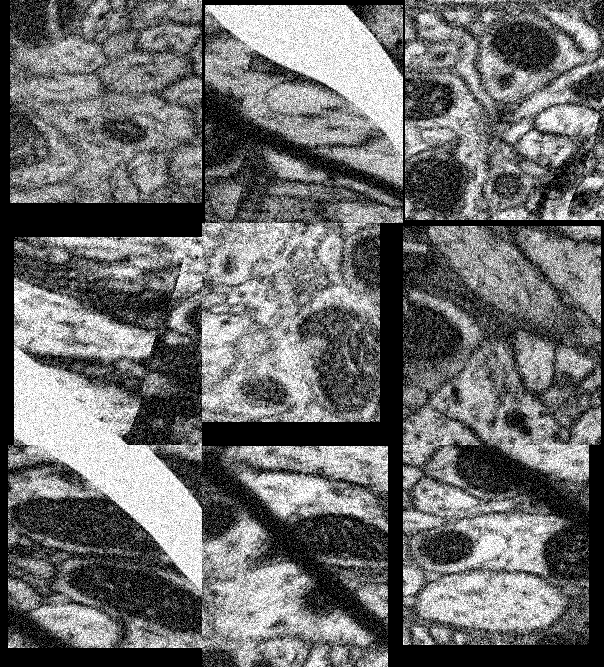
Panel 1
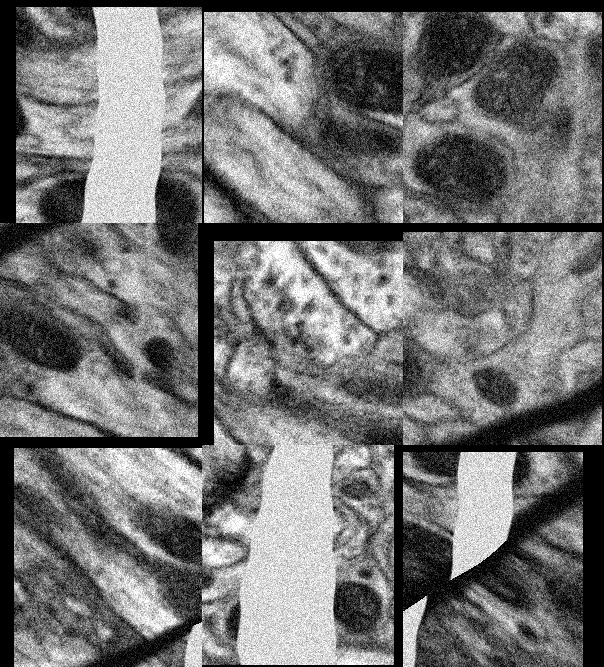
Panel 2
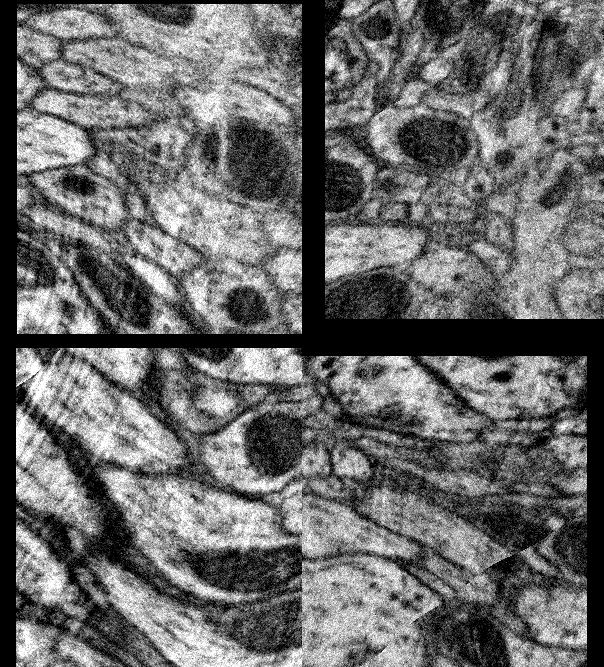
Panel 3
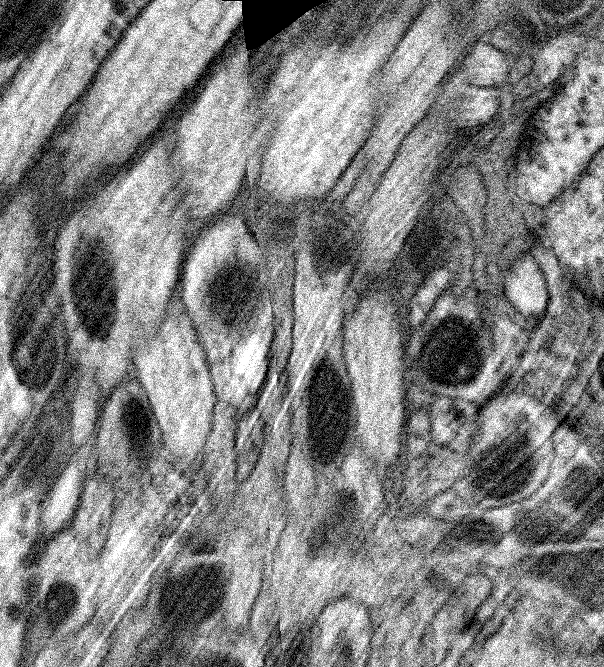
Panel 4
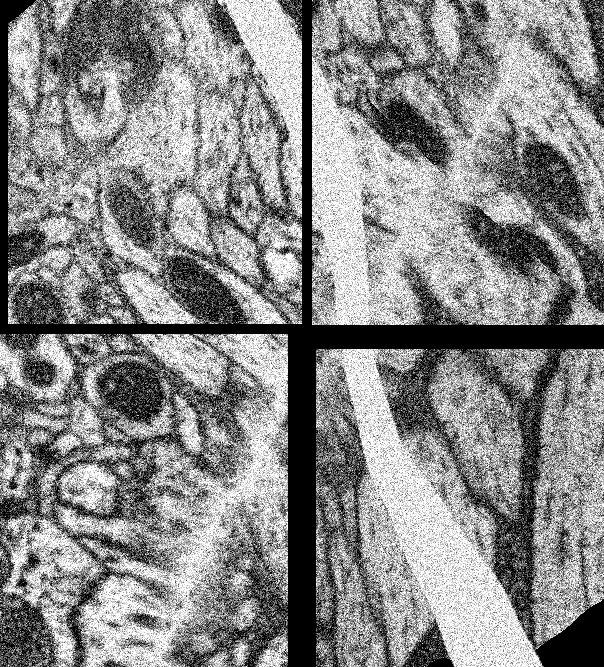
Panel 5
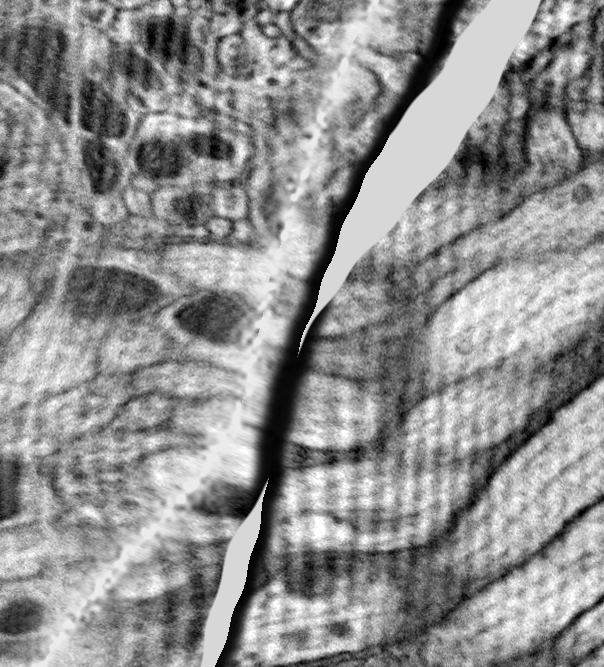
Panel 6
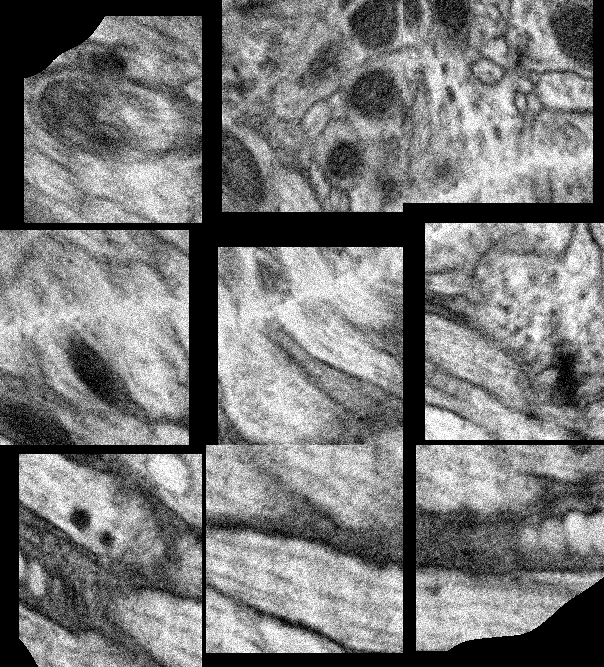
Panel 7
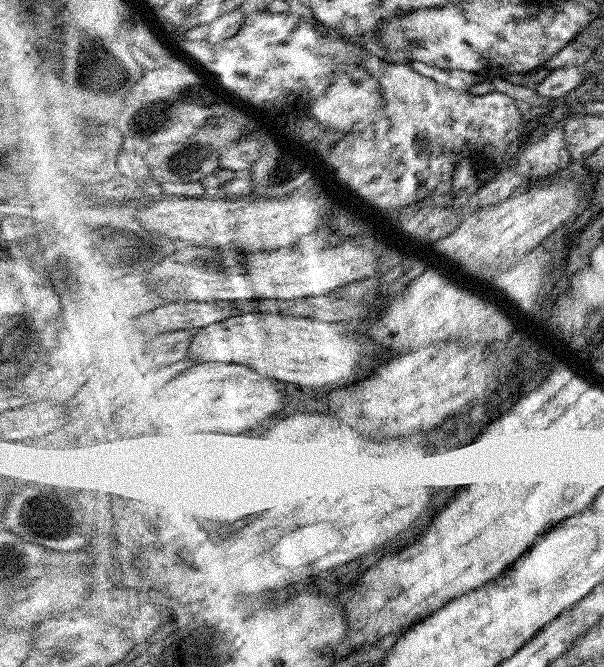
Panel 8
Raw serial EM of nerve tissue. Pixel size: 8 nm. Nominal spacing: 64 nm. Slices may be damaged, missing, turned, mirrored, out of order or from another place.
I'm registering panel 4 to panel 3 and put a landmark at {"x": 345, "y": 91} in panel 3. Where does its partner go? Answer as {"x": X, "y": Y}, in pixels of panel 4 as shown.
{"x": 537, "y": 335}

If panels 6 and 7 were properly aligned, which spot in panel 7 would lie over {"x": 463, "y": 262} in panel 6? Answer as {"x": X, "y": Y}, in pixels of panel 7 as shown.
{"x": 481, "y": 407}

